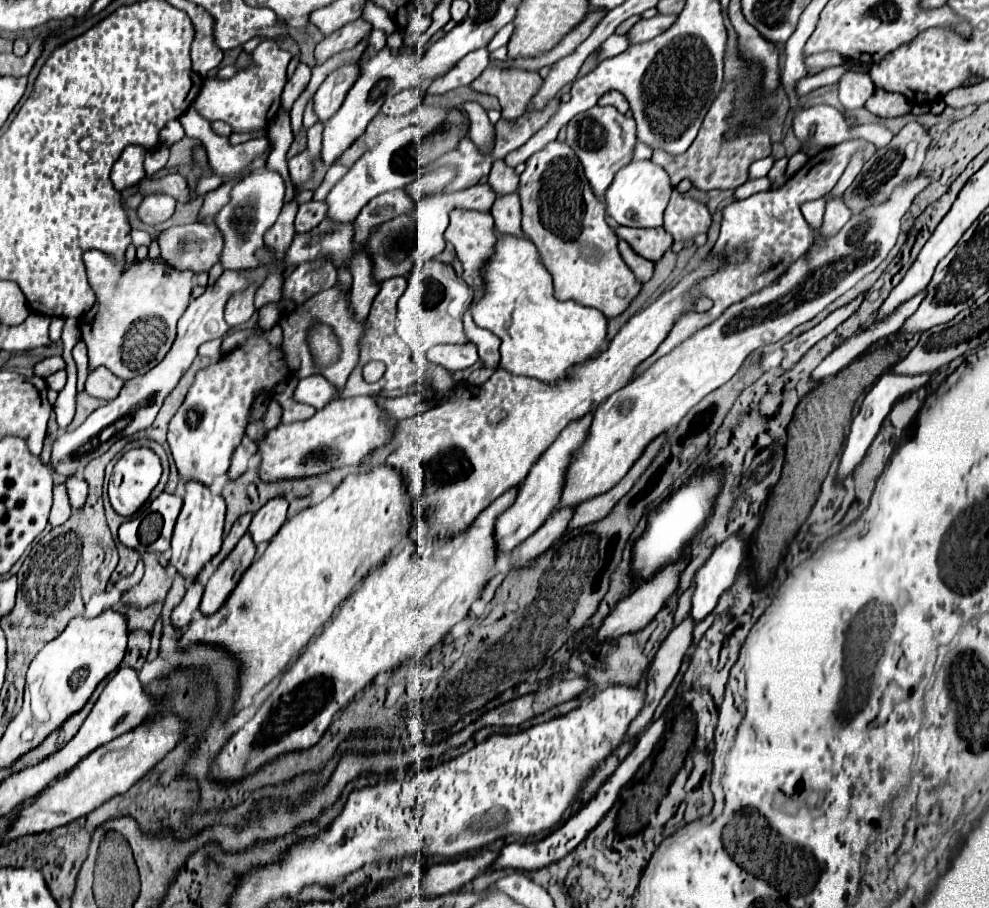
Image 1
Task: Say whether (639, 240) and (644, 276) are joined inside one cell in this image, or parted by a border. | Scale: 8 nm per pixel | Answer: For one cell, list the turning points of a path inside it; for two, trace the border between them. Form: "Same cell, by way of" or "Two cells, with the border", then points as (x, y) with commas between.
Two cells, with the border (619, 239), (624, 239), (628, 242), (630, 248), (642, 258), (655, 263)

